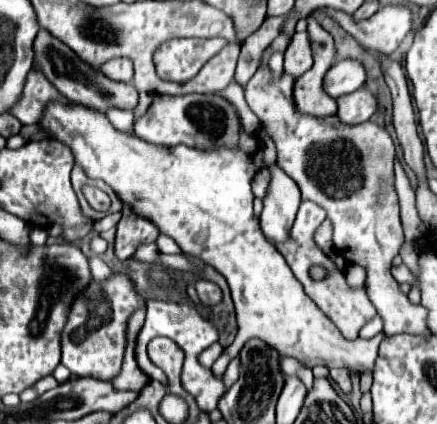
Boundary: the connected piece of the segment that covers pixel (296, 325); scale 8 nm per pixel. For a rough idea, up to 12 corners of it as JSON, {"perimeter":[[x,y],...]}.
{"perimeter":[[105,113],[41,127],[91,179],[227,279],[239,333],[309,367],[373,369],[253,215],[263,147],[163,149]]}

